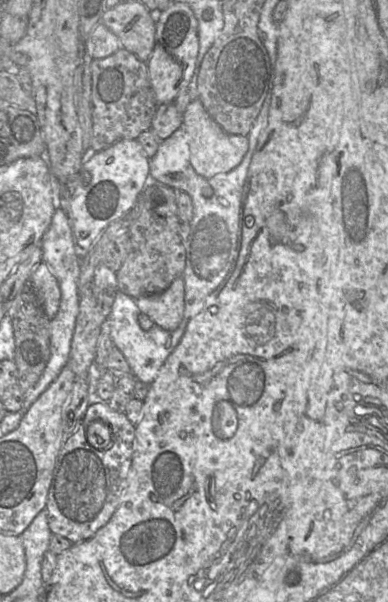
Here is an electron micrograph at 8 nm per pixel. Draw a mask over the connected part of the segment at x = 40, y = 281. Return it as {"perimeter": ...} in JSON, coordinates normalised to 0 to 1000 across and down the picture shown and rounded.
{"perimeter":[[[106,435],[90,444],[75,473],[93,487],[113,522],[134,532],[152,515],[157,485],[147,463],[119,437]]]}

